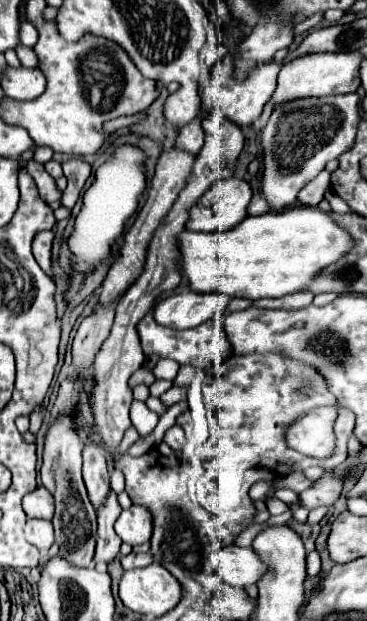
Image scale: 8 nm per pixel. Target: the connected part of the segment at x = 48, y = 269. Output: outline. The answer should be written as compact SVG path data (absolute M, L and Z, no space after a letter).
M39 232L39 236L35 236L33 240L33 256L37 264L43 268L43 272L49 276L53 276L51 248L53 248L53 232Z

